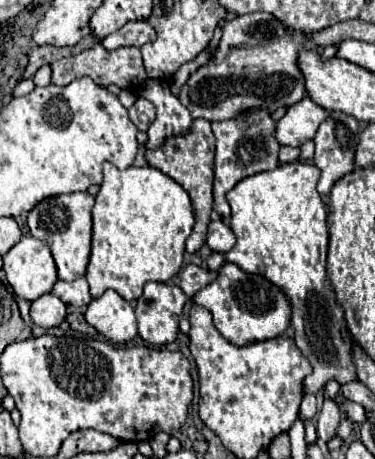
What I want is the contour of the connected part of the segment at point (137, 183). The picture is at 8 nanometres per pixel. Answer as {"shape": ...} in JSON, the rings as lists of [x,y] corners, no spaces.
{"shape":[[[104,162],[104,180],[92,208],[92,218],[92,256],[86,272],[92,298],[112,288],[132,302],[142,296],[146,282],[168,282],[178,274],[184,242],[194,228],[194,212],[188,192],[158,168],[130,166],[118,170],[114,164]]]}

